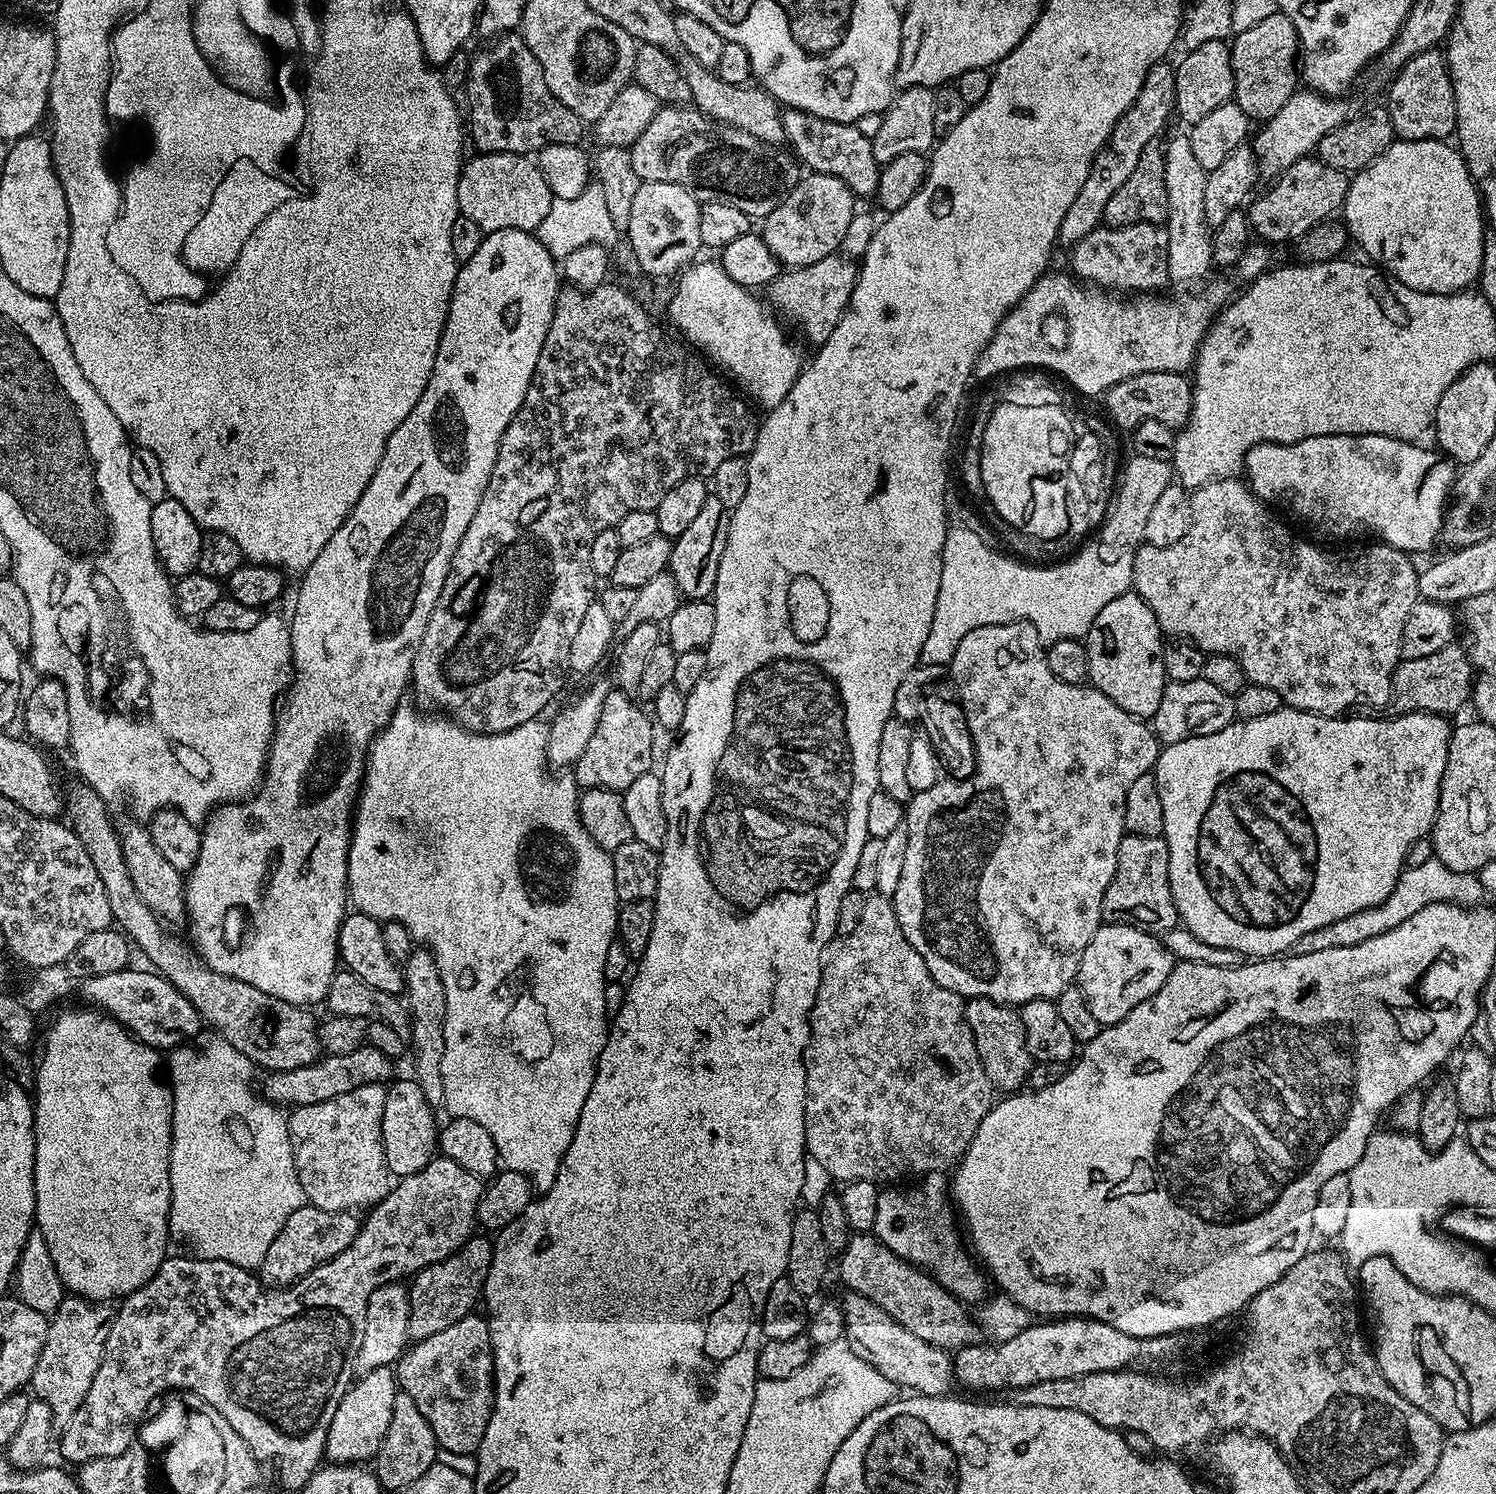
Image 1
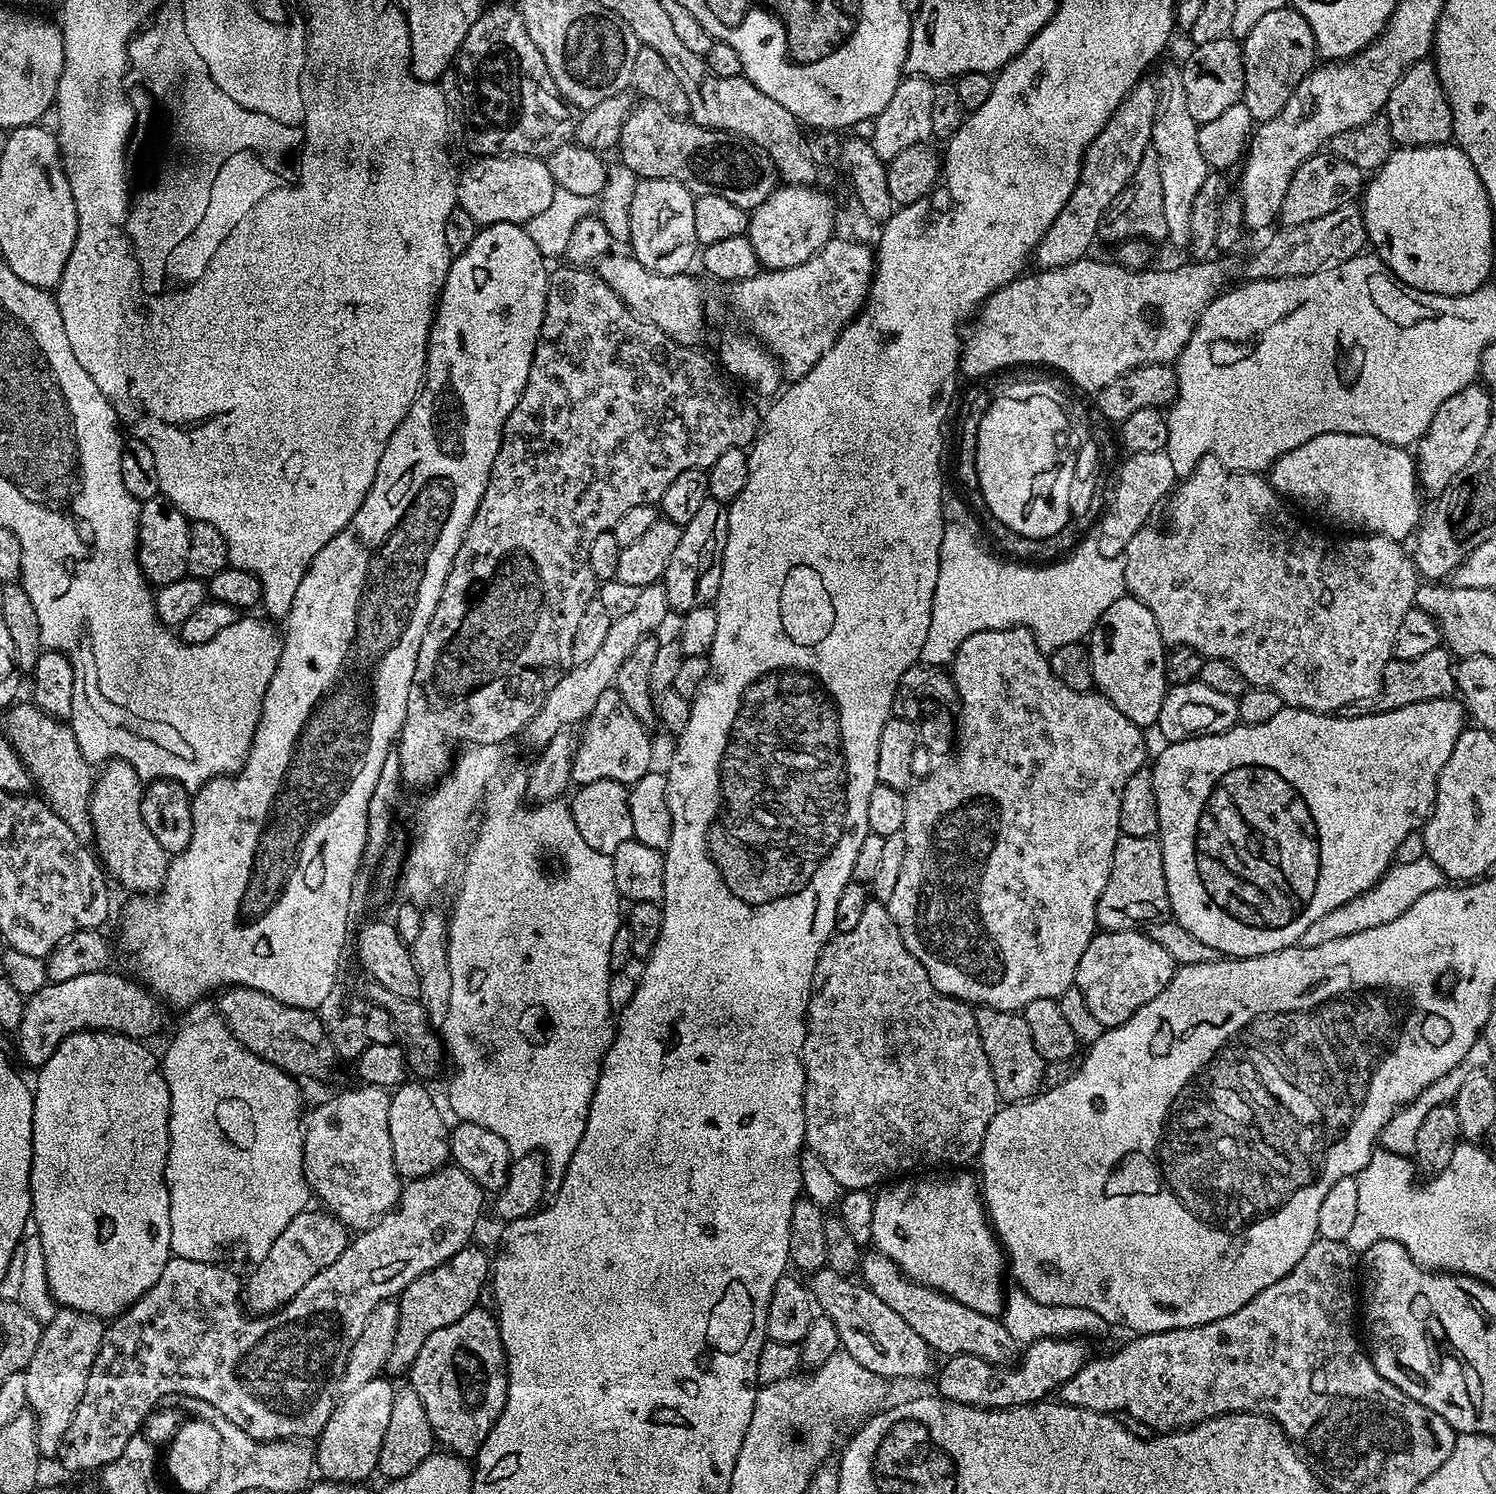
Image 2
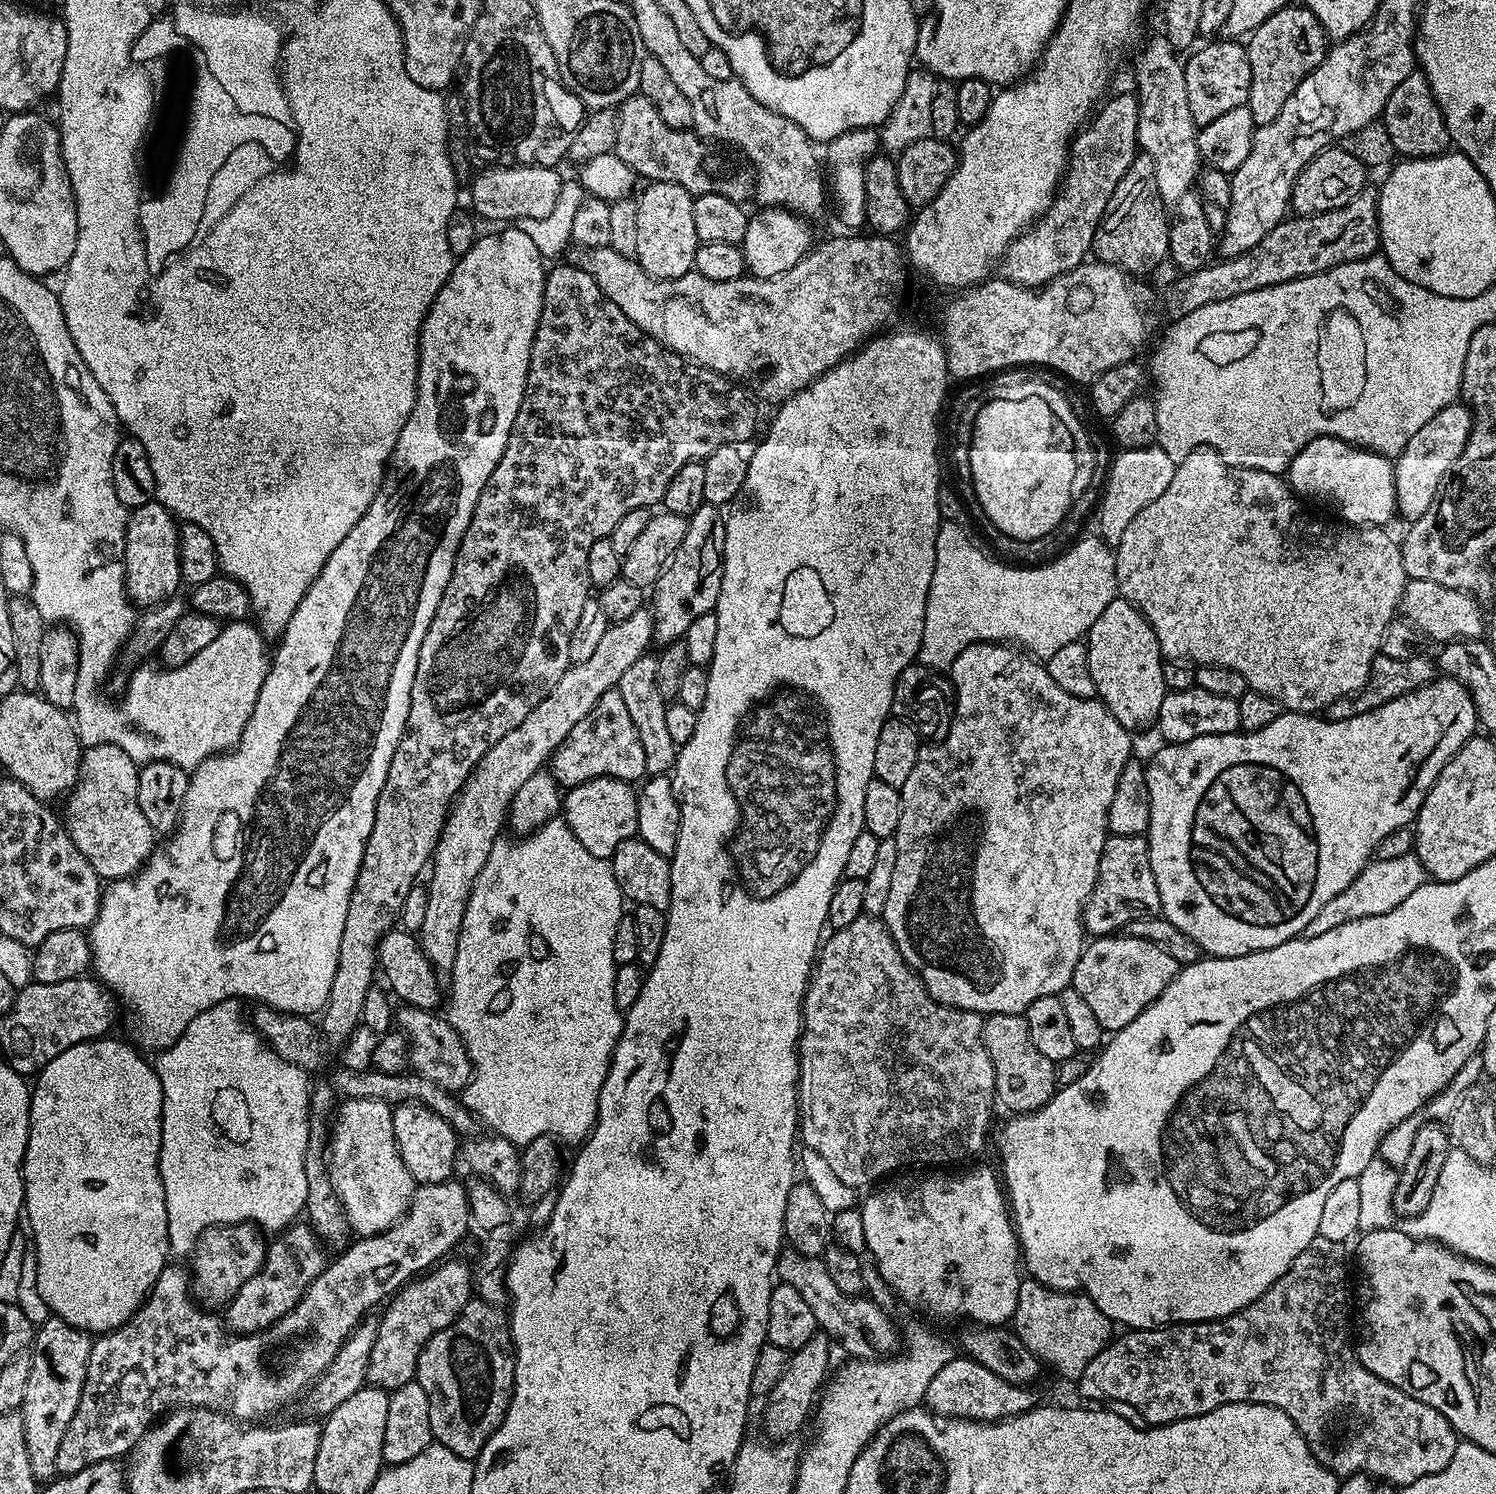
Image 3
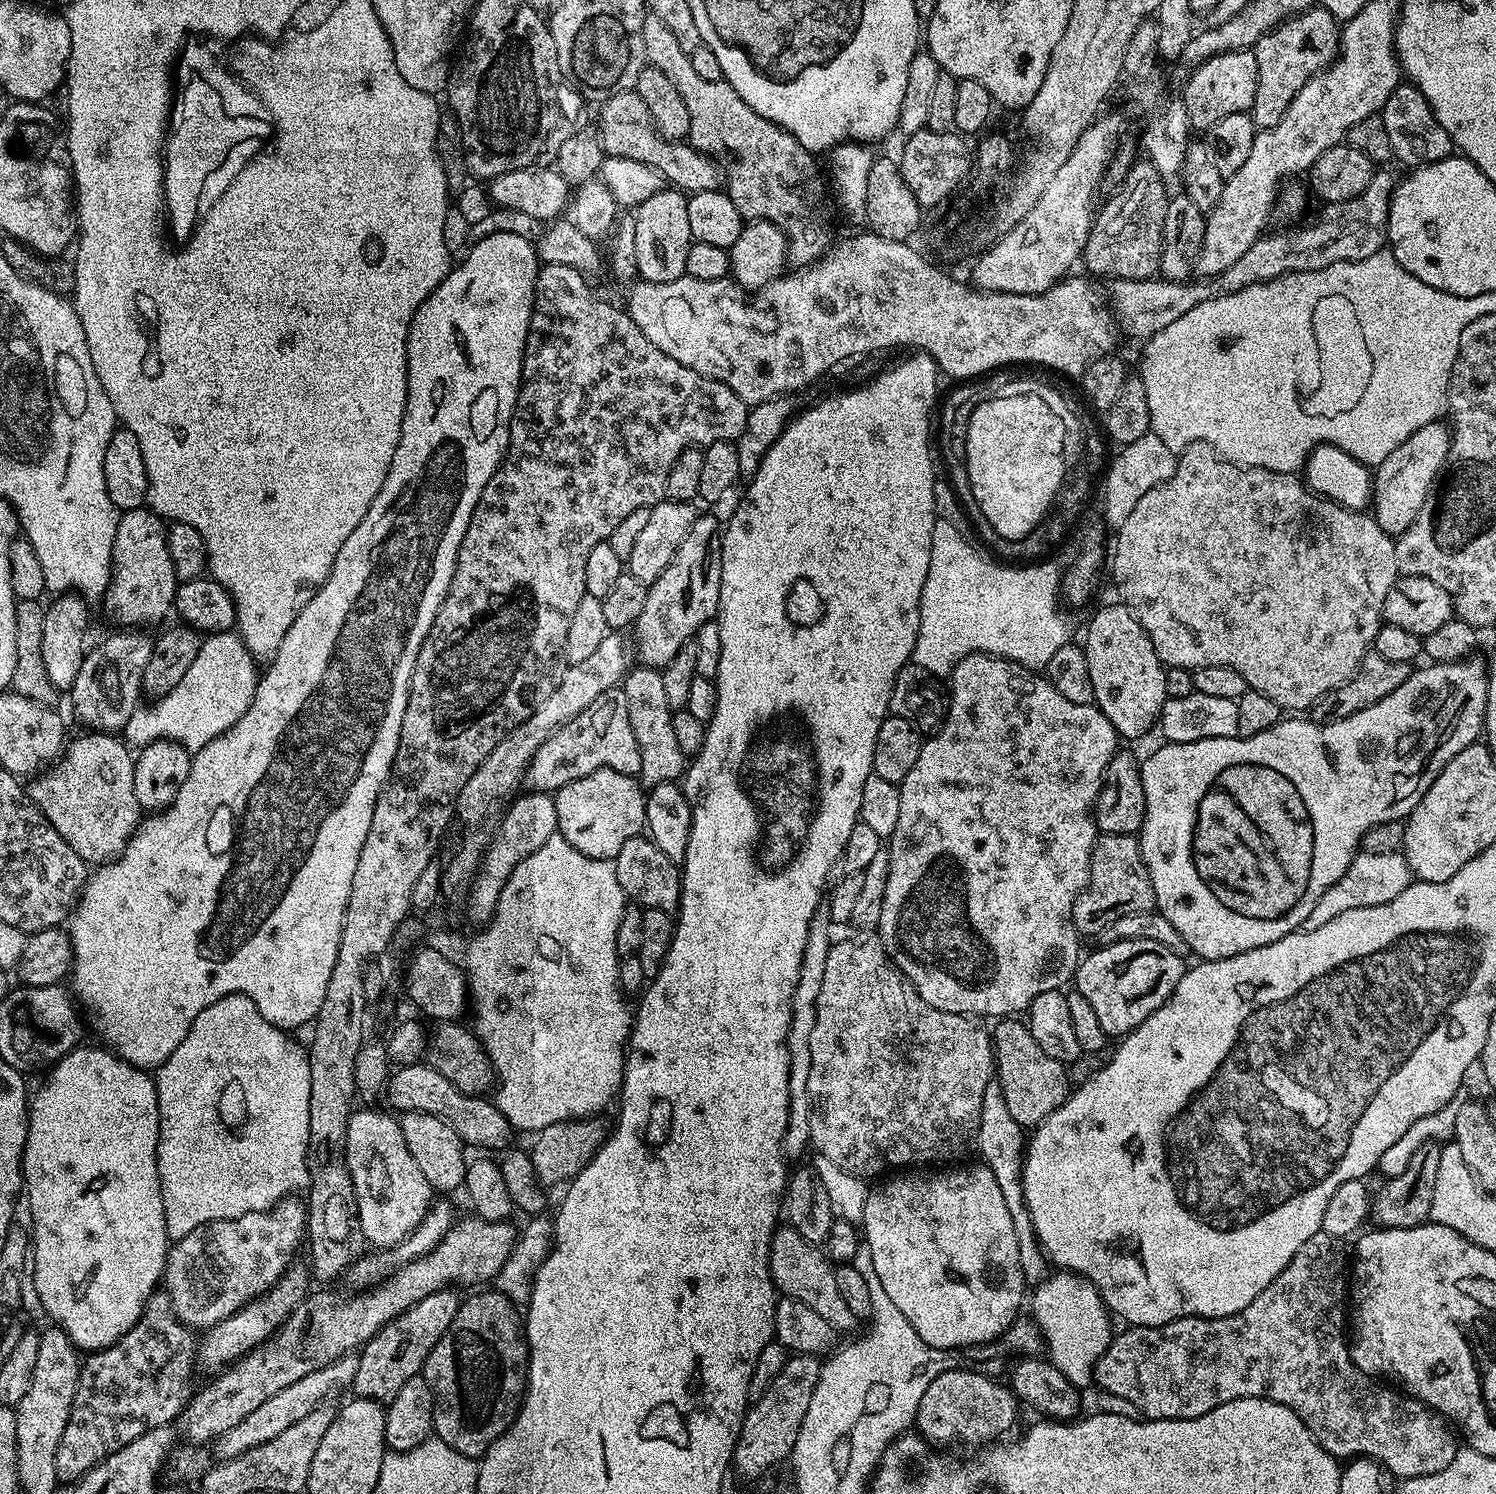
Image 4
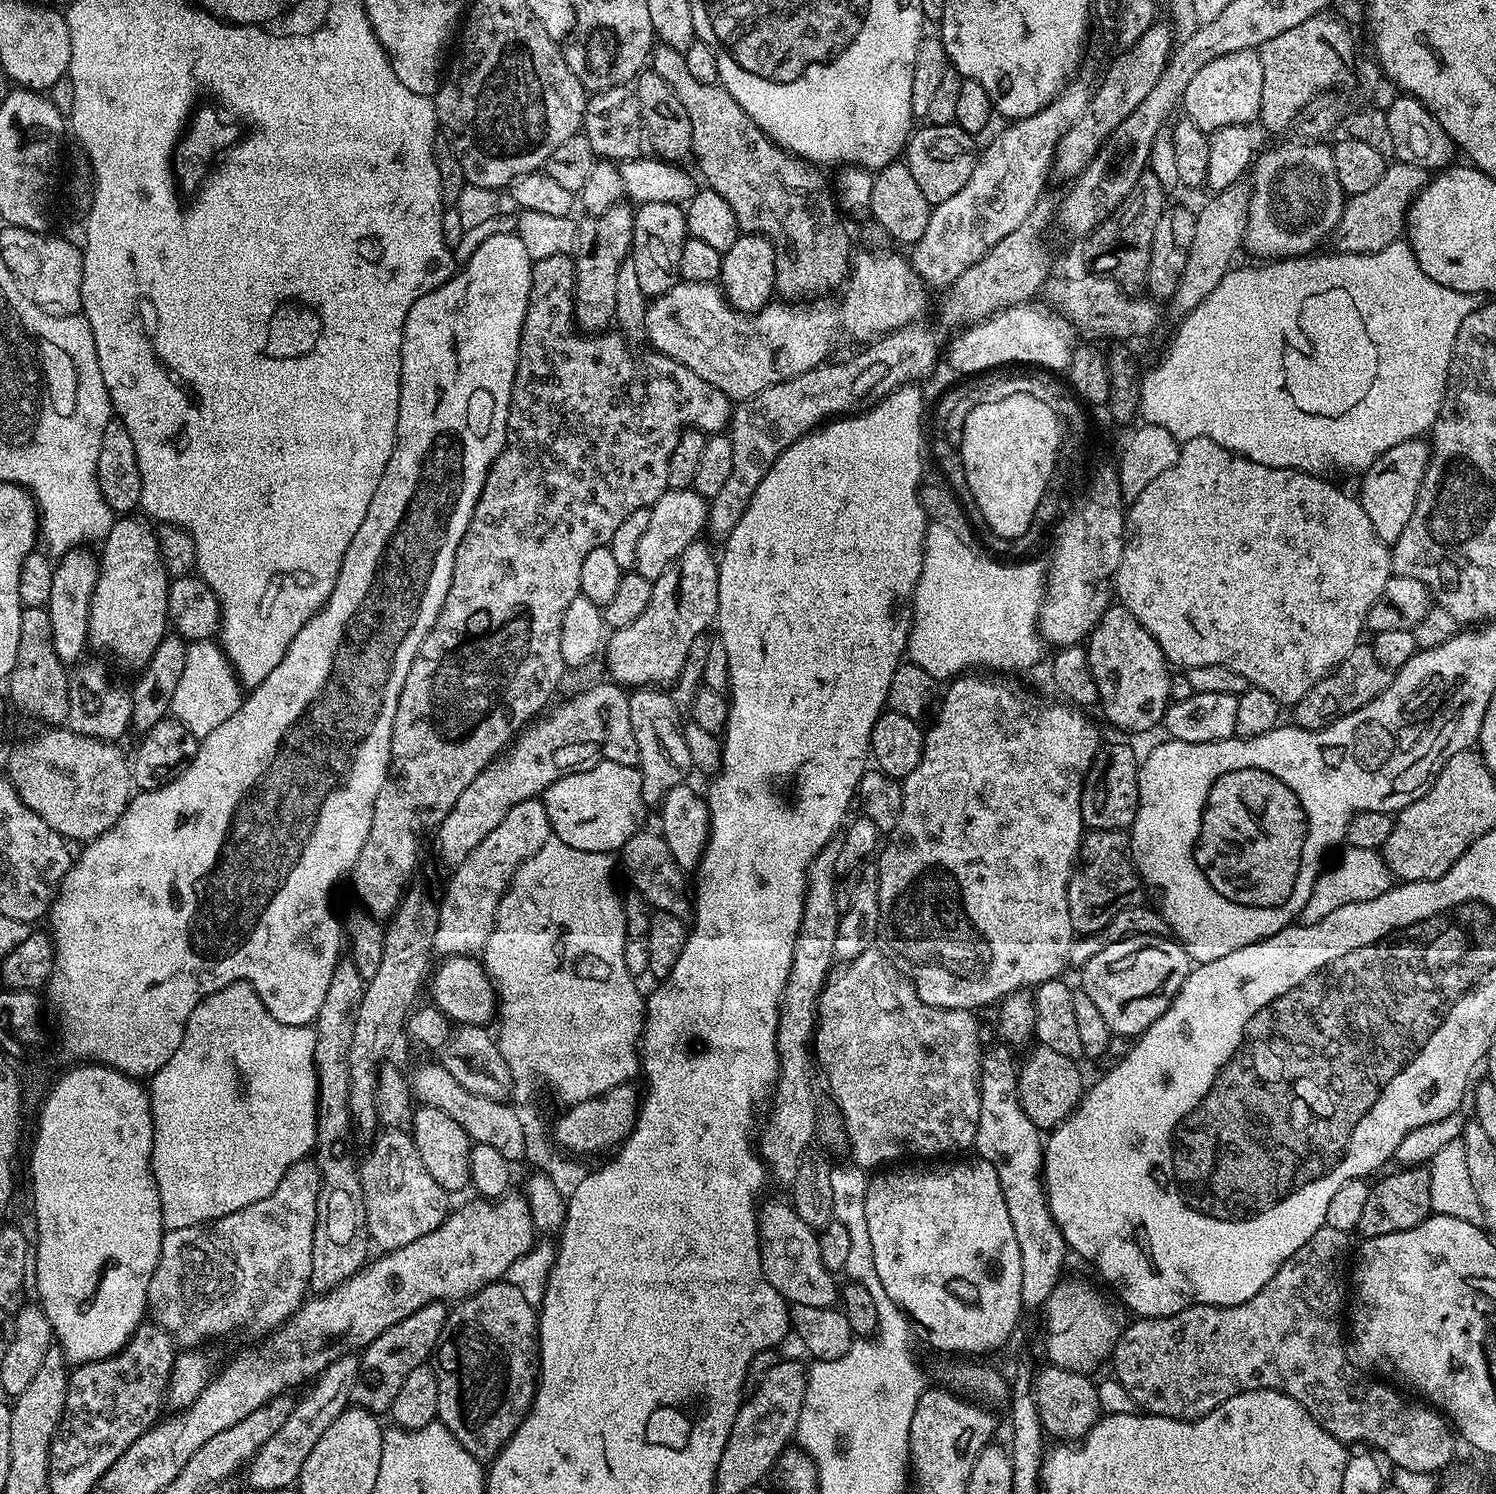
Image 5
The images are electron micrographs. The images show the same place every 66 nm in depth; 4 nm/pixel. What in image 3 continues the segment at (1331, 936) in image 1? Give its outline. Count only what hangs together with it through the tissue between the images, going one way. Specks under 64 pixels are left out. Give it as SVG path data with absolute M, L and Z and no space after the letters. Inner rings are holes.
M1414 854L1389 860L1373 859L1361 870L1358 878L1354 878L1354 882L1346 886L1346 890L1330 898L1330 902L1326 902L1326 906L1322 906L1318 914L1314 914L1310 926L1304 928L1303 935L1307 938L1318 938L1318 934L1326 934L1327 931L1334 930L1334 926L1342 926L1358 918L1374 918L1378 914L1386 914L1387 911L1394 910L1394 906L1406 902L1406 898L1410 898L1410 894L1414 894L1414 890L1418 890L1418 886L1425 882L1424 867Z

